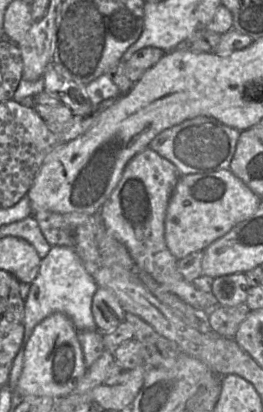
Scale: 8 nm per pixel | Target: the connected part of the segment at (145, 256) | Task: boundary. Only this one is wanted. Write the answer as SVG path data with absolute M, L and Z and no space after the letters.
M150 147L136 154L126 165L122 177L114 188L98 215L106 230L128 250L137 271L147 272L169 292L177 295L182 301L201 313L208 313L218 306L212 292L205 292L192 282L188 282L177 269L178 260L169 251L165 241L165 218L169 200L181 177L178 168L163 158Z

